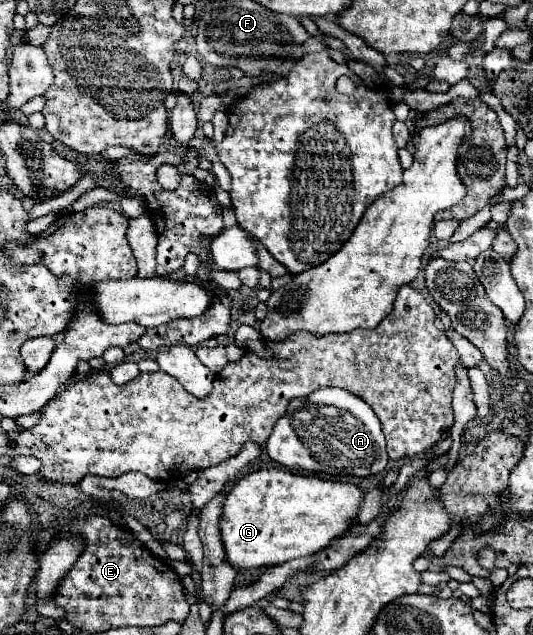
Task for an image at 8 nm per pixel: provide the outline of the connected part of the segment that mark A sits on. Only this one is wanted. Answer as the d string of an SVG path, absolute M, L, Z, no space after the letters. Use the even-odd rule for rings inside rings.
M325 387L313 391L309 397L293 399L287 413L275 423L265 449L273 461L287 469L311 471L331 479L341 475L375 475L381 473L389 461L381 423L373 409L359 397L337 387Z

